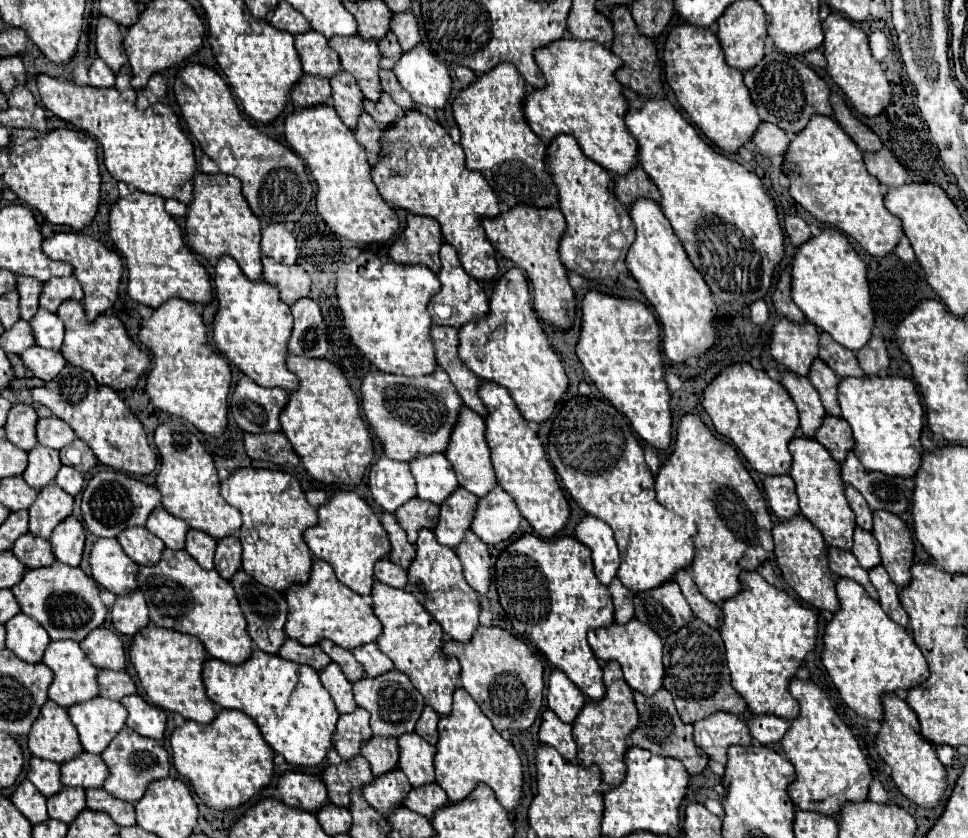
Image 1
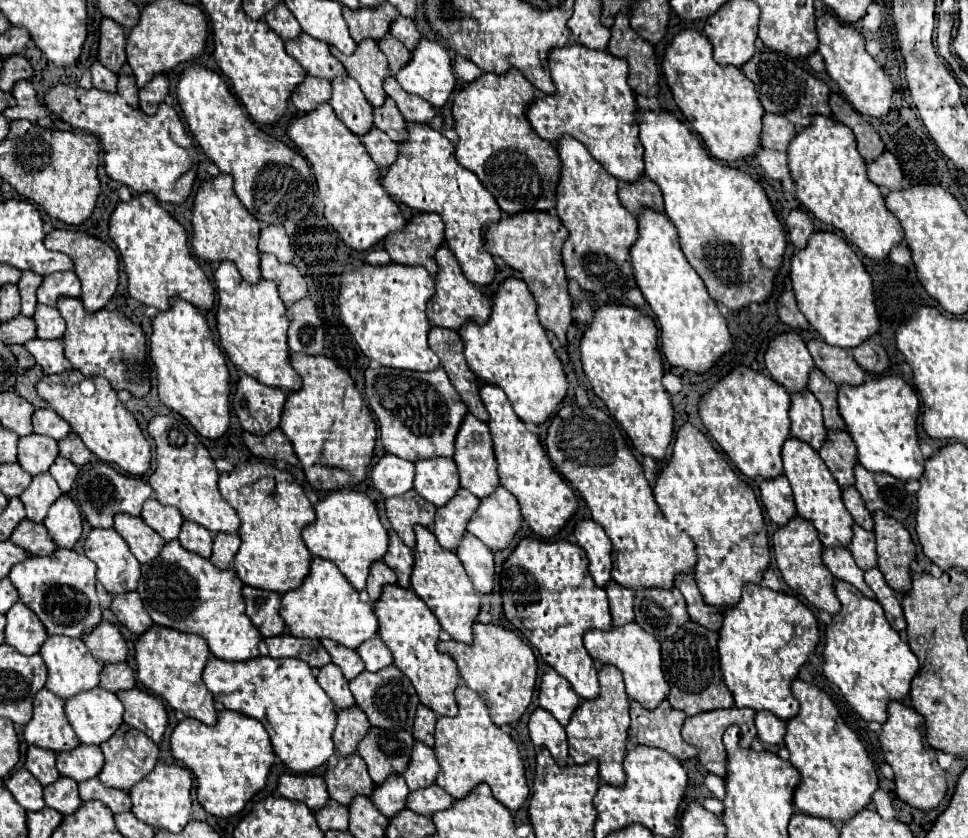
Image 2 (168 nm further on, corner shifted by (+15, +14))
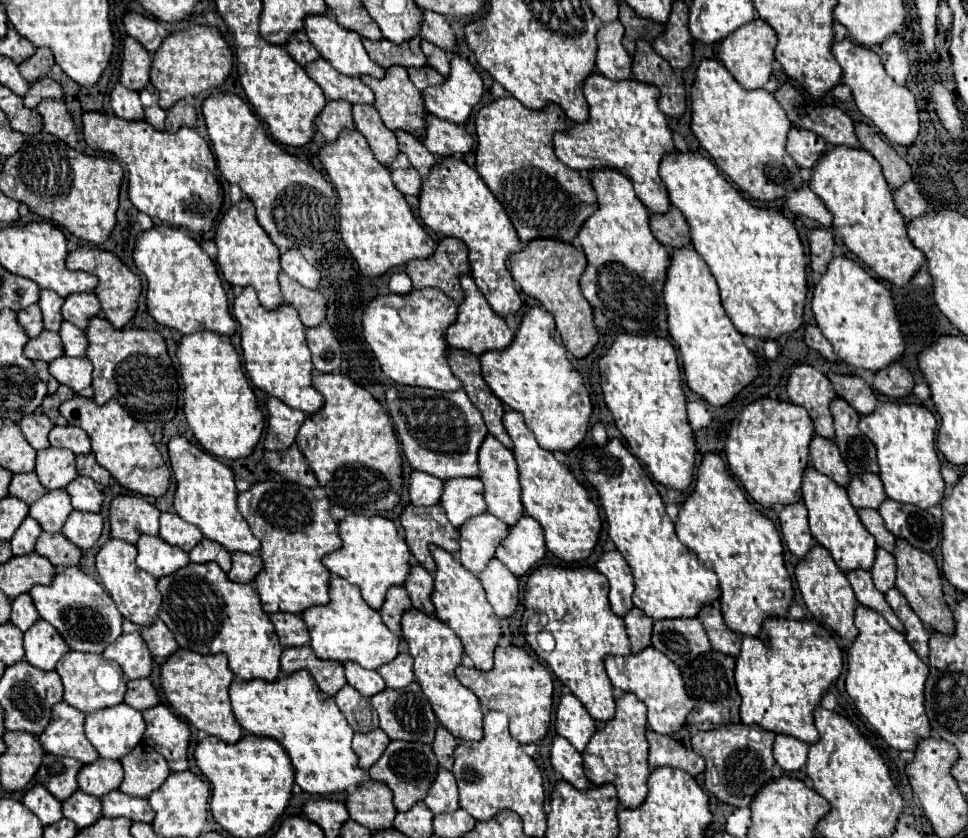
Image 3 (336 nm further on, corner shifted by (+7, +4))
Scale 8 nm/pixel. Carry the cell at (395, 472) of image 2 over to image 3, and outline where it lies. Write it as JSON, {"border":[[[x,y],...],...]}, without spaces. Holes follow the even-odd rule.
{"border":[[[414,470],[408,476],[408,494],[410,504],[414,506],[434,506],[440,502],[442,492],[442,480],[436,476],[430,476],[426,472]]]}

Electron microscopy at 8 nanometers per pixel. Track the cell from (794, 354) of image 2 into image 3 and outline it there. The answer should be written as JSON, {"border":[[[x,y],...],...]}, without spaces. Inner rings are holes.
{"border":[[[798,364],[788,376],[786,392],[794,404],[800,404],[808,410],[816,434],[832,440],[832,414],[828,404],[836,398],[830,380],[808,364]]]}

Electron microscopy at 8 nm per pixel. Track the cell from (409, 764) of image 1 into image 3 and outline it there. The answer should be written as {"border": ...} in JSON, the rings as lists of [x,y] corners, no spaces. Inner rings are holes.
{"border":[[[438,768],[438,774],[424,798],[424,804],[434,812],[452,812],[458,808],[458,792],[456,792],[456,780],[452,772]]]}

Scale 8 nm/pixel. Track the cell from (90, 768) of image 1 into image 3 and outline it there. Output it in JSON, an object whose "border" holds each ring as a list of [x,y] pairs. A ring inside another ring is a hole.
{"border":[[[98,758],[92,764],[84,764],[76,776],[78,788],[92,796],[102,796],[110,790],[116,790],[124,778],[122,764],[118,760]]]}

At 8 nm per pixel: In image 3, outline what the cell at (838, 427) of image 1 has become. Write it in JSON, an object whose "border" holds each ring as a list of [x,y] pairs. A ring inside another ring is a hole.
{"border":[[[872,472],[850,474],[850,484],[846,490],[854,508],[878,508],[880,500],[886,498],[880,478]]]}

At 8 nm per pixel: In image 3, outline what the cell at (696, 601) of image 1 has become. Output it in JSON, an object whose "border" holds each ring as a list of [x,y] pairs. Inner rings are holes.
{"border":[[[706,604],[698,618],[702,620],[704,628],[706,628],[706,634],[708,634],[708,640],[712,644],[714,650],[718,652],[724,652],[724,654],[730,654],[730,656],[736,656],[740,652],[740,640],[742,636],[738,636],[736,632],[728,630],[728,626],[724,624],[722,616],[720,616],[720,610],[716,604]]]}

